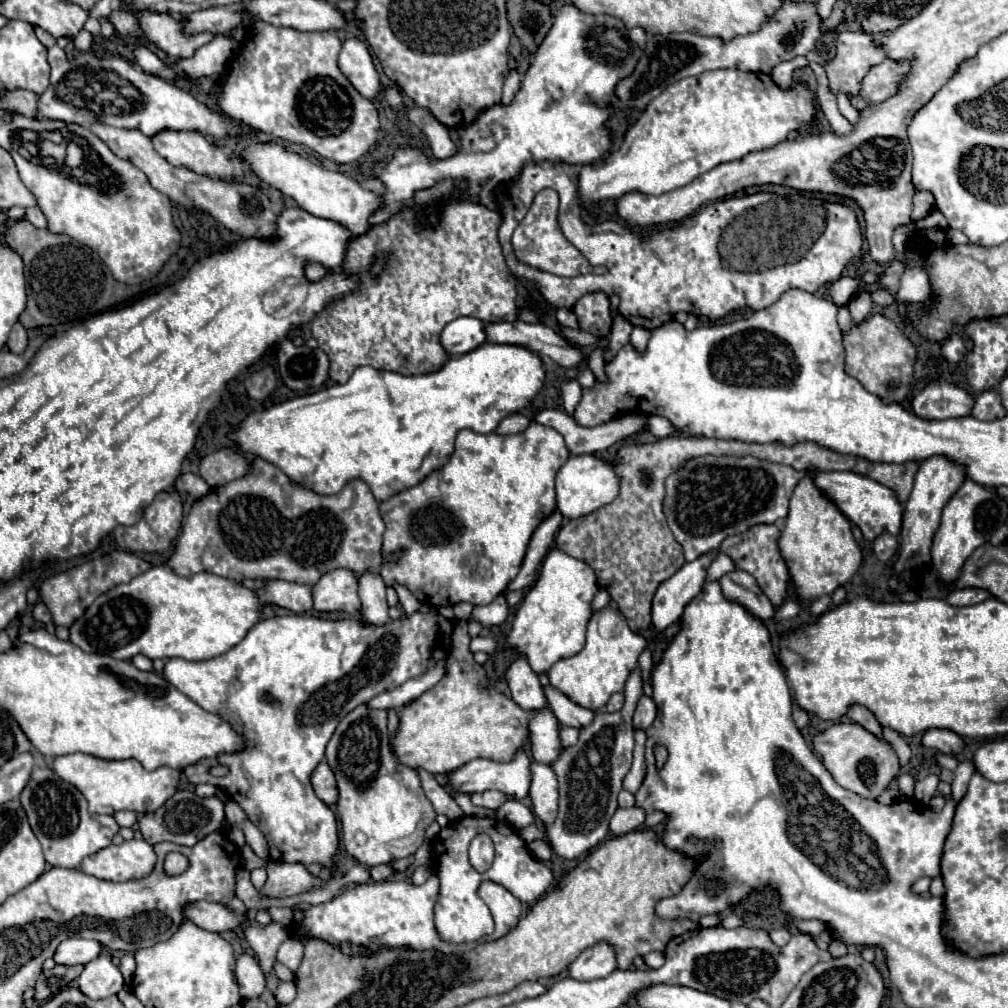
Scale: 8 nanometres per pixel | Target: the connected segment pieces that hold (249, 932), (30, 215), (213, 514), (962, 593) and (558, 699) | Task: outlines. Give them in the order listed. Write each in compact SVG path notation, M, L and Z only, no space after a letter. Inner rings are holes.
M270 922L268 926L256 926L256 928L246 928L244 930L244 936L250 944L250 948L256 952L258 960L260 960L260 966L262 970L268 974L272 972L272 964L274 964L274 958L276 958L276 950L278 946L290 938L288 934L288 926L284 924L276 924L276 922Z
M38 206L26 208L26 220L30 220L36 228L46 228L46 218Z
M254 458L252 462L256 462L256 472L232 480L230 484L212 488L204 498L196 500L182 526L178 544L172 556L166 560L168 568L172 568L178 576L212 572L230 580L282 578L310 586L316 584L322 574L334 568L348 568L354 570L358 576L364 570L380 570L380 564L384 560L380 554L384 522L378 512L378 502L374 500L364 480L350 480L338 494L320 496L314 490L292 482L272 462L262 458ZM222 534L232 534L232 548L226 544Z
M964 588L964 590L952 590L946 598L948 604L952 606L970 606L970 604L980 604L984 600L992 598L990 592L978 590L978 588Z
M544 686L544 694L546 694L546 700L548 700L548 708L554 712L554 716L558 718L560 724L582 728L582 726L592 722L594 712L588 710L588 708L578 706L566 694L562 694L558 688Z

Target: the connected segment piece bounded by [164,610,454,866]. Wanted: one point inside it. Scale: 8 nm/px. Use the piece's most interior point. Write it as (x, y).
(286, 686)

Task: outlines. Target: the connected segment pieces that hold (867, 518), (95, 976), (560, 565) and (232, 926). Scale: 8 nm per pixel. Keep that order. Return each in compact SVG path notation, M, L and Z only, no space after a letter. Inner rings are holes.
M816 472L816 484L822 488L826 498L830 498L838 506L838 510L862 530L866 540L872 542L882 532L897 537L900 535L902 504L896 500L890 488L854 472Z
M98 956L84 966L78 986L88 998L108 998L124 988L124 976L118 966L112 964L110 956Z
M554 548L544 560L536 584L520 602L512 630L506 638L506 650L502 650L502 654L498 654L494 660L496 670L502 674L506 666L500 664L510 662L516 654L524 654L532 670L542 674L548 672L554 662L580 652L582 644L586 642L586 624L592 616L592 600L596 592L598 582L594 570L586 562L566 556Z
M194 902L188 904L184 910L186 920L192 920L200 928L208 932L226 932L226 930L238 930L248 918L246 914L240 914L226 904L212 904L212 902Z

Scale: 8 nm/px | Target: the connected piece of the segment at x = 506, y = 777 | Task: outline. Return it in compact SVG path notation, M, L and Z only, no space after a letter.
M524 750L512 762L494 762L486 758L470 760L468 764L446 774L448 784L456 792L474 794L484 790L500 790L506 796L522 800L530 788L530 760Z

